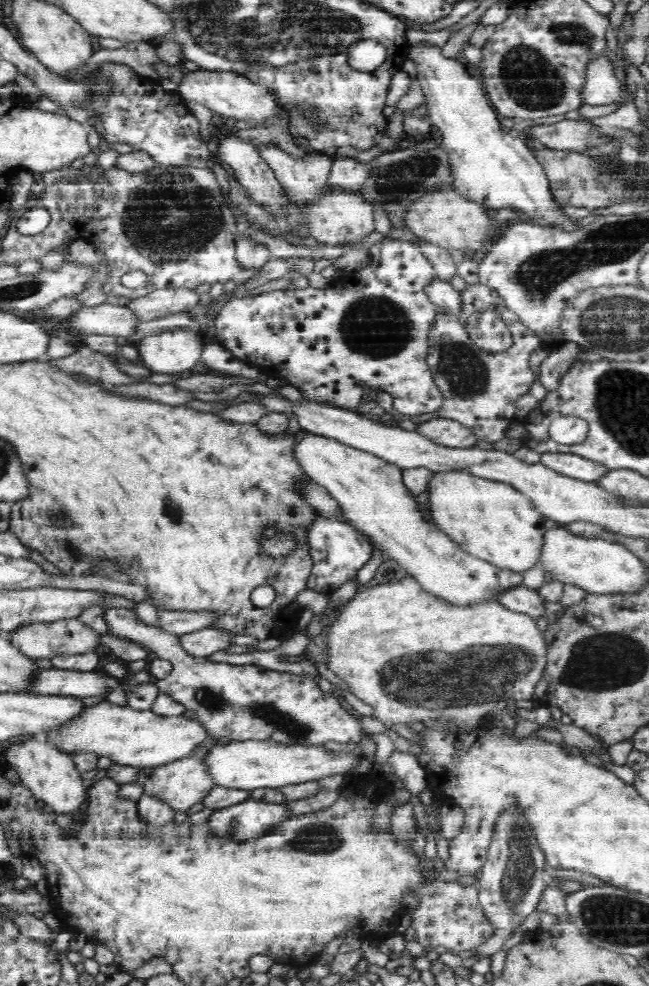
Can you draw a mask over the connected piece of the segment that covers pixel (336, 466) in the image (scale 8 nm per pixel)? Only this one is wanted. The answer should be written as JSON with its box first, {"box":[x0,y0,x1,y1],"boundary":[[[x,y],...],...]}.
{"box":[297,434,522,606],"boundary":[[[316,434],[302,439],[297,444],[297,457],[303,469],[324,489],[328,490],[336,502],[343,518],[363,533],[366,533],[375,544],[377,550],[385,558],[398,562],[407,572],[407,576],[418,582],[424,592],[436,596],[454,606],[476,606],[490,601],[498,601],[504,593],[522,586],[522,573],[503,569],[484,558],[478,558],[466,552],[442,527],[433,516],[424,516],[418,505],[418,494],[412,493],[403,479],[403,469],[378,458],[374,454],[364,452],[340,444]]]}

